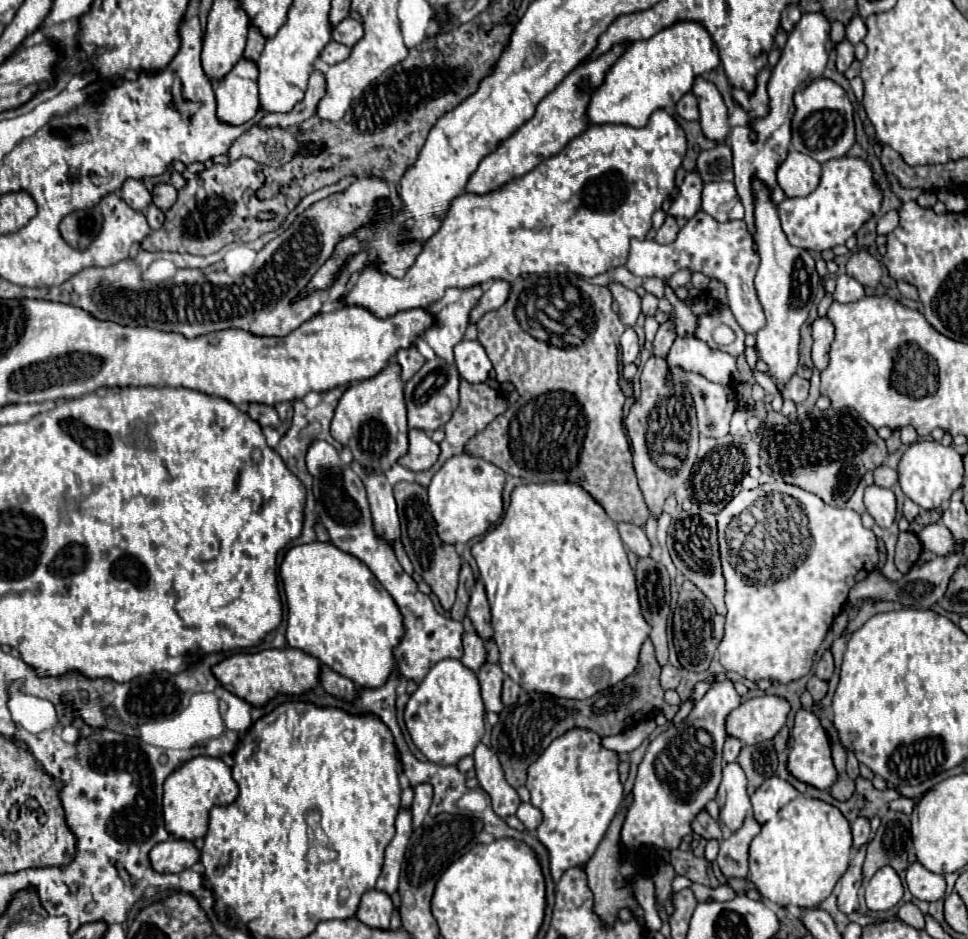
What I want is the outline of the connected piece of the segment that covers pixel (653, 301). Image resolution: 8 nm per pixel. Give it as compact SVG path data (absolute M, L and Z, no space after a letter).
M646 293L642 297L642 313L644 315L654 315L656 309L658 309L658 297L652 295L652 293Z

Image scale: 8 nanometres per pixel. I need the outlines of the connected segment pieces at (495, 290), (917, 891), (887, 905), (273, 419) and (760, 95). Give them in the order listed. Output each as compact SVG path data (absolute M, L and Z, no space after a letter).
M494 281L490 285L490 289L482 295L482 299L478 301L478 307L474 307L474 311L470 313L470 323L476 323L486 311L492 311L492 309L498 309L506 303L506 299L510 297L510 283L508 281Z
M918 861L908 867L906 883L910 893L920 901L936 901L944 895L944 889L946 889L944 877L924 869Z
M882 867L866 883L864 899L870 911L888 911L902 899L902 881L892 867Z
M252 403L250 407L248 407L248 415L256 421L256 423L260 423L262 427L264 425L280 425L280 419L278 419L278 415L276 415L276 411L272 409L272 407L264 407L264 405L258 405L258 403Z
M762 69L756 75L756 89L752 93L746 89L740 89L740 87L732 87L732 99L736 101L736 105L740 105L744 111L748 111L750 117L766 115L766 103L768 103L766 83L768 83L768 77L770 77L770 71Z

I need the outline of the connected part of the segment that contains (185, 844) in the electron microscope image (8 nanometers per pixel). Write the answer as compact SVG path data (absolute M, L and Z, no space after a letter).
M170 837L168 841L154 845L150 861L158 873L180 873L200 861L200 851L192 841Z

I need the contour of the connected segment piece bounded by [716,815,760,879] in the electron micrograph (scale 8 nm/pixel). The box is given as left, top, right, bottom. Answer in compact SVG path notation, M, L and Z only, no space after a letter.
M748 815L744 825L720 843L720 853L718 853L716 863L728 879L746 879L748 845L758 835L758 831L760 831L760 825L756 823L752 815Z

